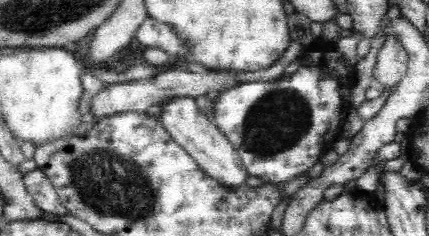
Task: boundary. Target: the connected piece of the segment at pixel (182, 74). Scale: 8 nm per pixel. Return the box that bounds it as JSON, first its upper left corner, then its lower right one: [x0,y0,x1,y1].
[89,66,237,121]

